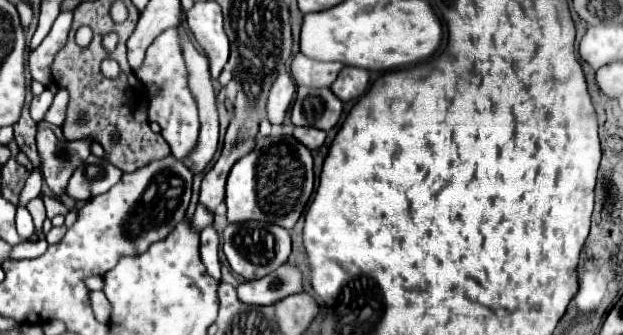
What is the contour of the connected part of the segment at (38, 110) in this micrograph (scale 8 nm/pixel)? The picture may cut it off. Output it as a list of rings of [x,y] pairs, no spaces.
[[[45,89],[39,97],[33,97],[31,107],[29,107],[31,117],[33,117],[35,121],[43,121],[43,115],[47,113],[47,109],[49,109],[51,101],[53,101],[53,93],[51,93],[49,89]]]

